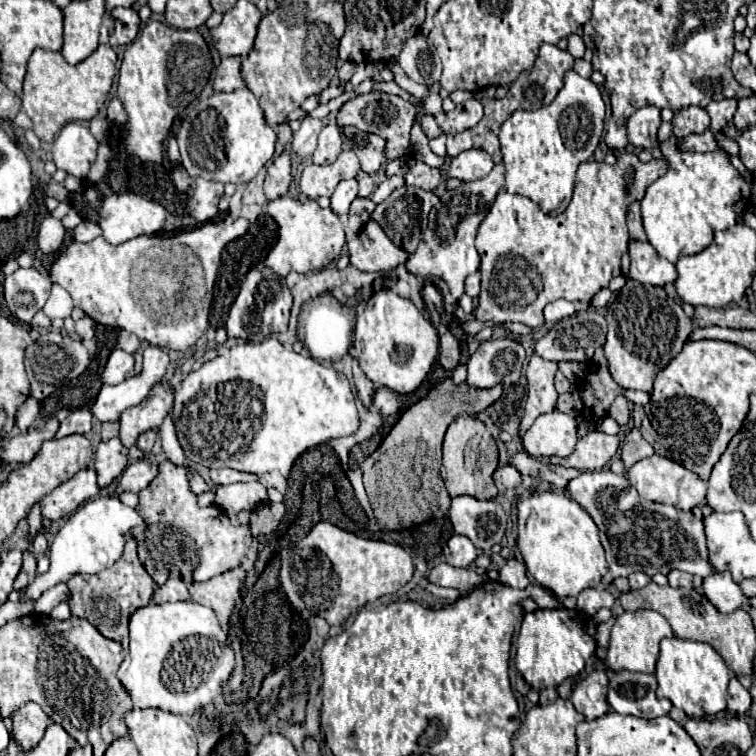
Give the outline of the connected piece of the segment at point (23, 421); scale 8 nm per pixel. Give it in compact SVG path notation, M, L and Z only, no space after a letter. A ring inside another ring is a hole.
M29 397L29 399L17 409L17 421L15 421L15 425L21 429L21 433L25 433L25 431L29 429L29 425L37 419L37 415L39 415L39 403L37 403L33 397Z

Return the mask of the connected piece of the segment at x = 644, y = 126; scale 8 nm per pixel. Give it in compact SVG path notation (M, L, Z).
M641 107L627 121L629 143L641 149L653 149L658 144L657 132L661 125L661 115L657 107Z

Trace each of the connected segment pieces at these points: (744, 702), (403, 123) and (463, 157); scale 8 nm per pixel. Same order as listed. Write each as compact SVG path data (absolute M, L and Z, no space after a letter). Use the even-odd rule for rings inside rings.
M731 677L729 687L727 687L727 709L741 715L749 711L749 705L751 705L749 691L737 681L737 677Z
M379 91L361 93L361 95L355 95L353 99L349 99L347 103L343 103L343 107L337 113L337 125L339 127L353 125L361 131L381 135L387 141L387 149L385 149L387 159L393 161L393 159L399 159L399 157L411 157L413 155L413 147L411 147L411 141L409 141L409 129L411 129L411 123L415 119L415 111L417 109L409 101L405 101L397 95L379 93Z
M467 149L449 159L447 177L455 177L459 181L475 181L489 175L493 165L493 159L483 149Z

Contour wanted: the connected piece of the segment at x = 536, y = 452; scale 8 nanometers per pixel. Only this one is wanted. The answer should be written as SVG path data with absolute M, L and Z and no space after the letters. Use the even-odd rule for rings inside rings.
M553 411L537 417L523 437L523 447L533 457L567 457L573 453L577 441L575 417Z

